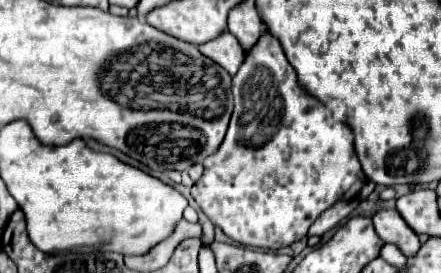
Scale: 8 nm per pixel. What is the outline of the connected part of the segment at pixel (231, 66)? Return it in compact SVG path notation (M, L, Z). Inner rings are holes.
M224 30L224 34L220 34L218 38L200 44L198 48L204 56L212 58L230 74L236 74L236 70L240 68L240 62L244 62L244 48L236 42L236 38L228 30Z

